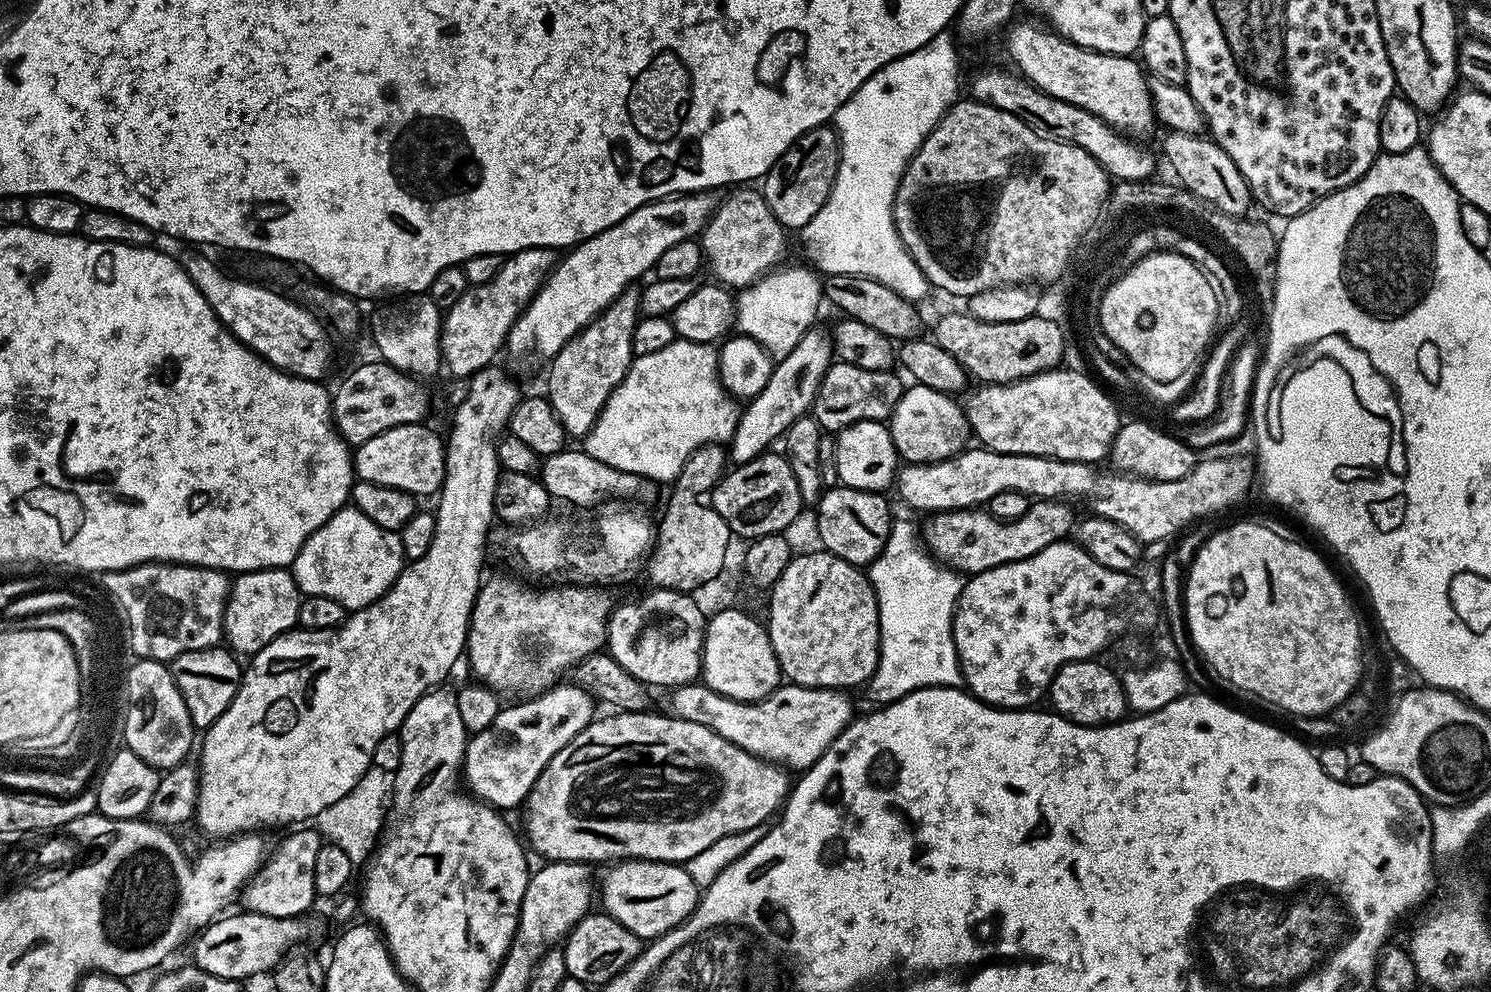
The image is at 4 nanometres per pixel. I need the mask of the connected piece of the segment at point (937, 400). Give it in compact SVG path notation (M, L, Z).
M913 383L905 387L890 417L892 441L901 461L933 464L964 451L970 440L968 420L964 417L963 407L952 400L955 399L949 393L930 390L930 386Z

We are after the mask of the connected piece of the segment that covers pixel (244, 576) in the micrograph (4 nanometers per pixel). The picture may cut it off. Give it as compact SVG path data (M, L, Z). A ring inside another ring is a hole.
M259 568L256 572L239 573L231 581L224 607L223 639L227 647L236 654L254 654L274 642L274 638L293 631L300 618L301 599L301 590L288 568Z

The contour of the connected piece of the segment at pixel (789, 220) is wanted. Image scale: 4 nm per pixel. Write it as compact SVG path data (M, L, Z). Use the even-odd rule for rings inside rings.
M820 124L817 128L806 130L802 138L792 143L790 150L786 150L784 157L763 177L764 200L785 229L805 228L810 218L822 210L832 189L839 161L840 137L836 135L835 127Z

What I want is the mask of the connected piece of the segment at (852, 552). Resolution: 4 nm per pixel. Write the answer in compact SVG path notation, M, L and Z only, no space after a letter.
M837 486L827 489L815 505L817 530L823 551L834 554L857 566L867 566L884 549L884 543L894 523L888 513L885 497L878 492Z

